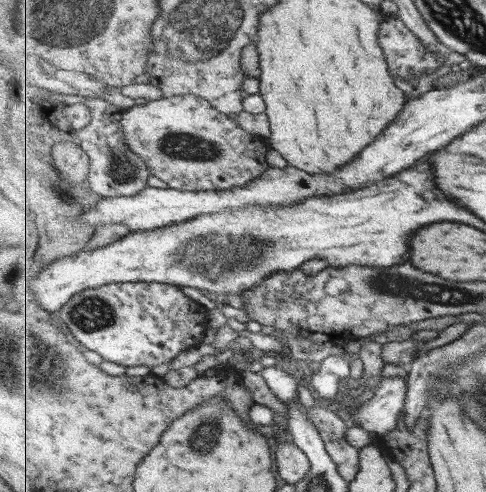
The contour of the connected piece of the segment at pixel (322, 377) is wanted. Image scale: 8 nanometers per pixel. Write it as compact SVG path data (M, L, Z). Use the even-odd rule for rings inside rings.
M327 356L320 363L319 369L311 377L320 400L334 401L335 395L340 392L342 379L349 375L349 362L345 356Z

